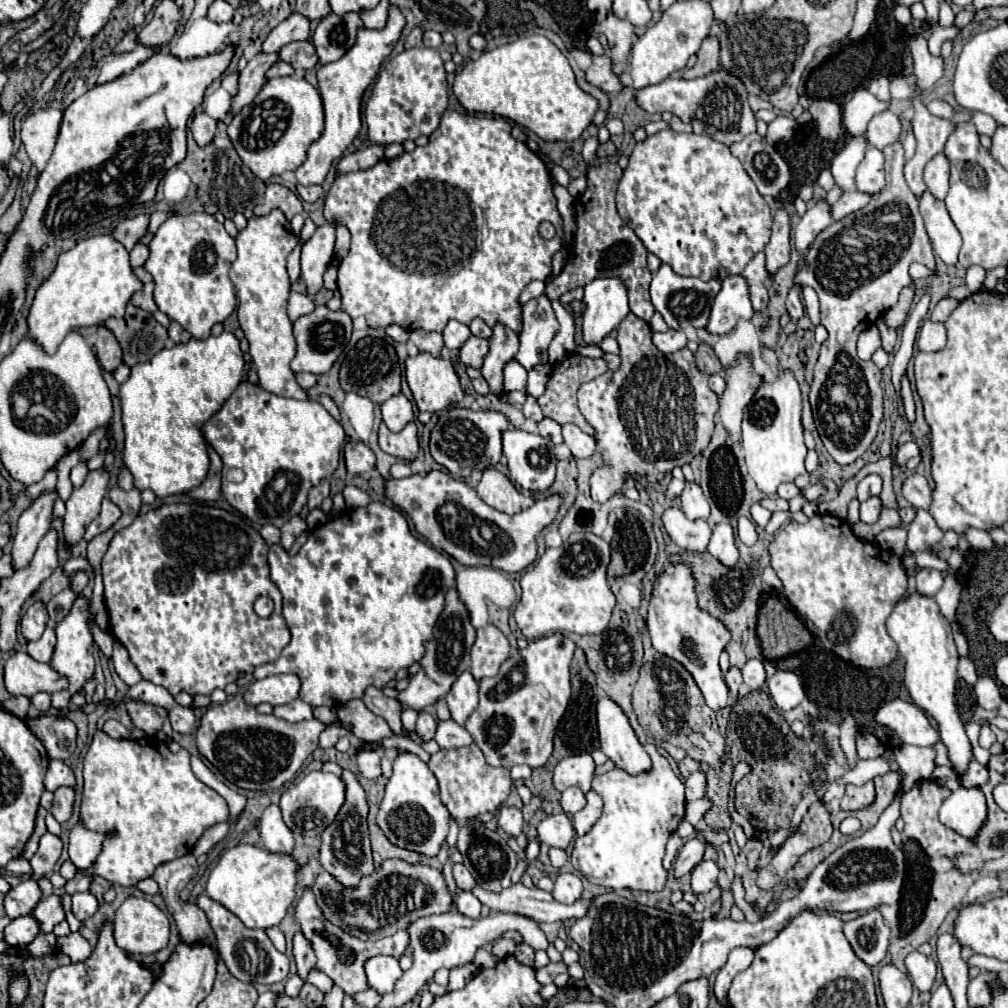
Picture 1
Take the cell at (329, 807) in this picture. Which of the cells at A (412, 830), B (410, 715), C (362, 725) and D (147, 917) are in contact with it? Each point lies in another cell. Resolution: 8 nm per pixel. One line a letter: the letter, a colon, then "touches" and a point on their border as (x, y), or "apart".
A: apart
B: apart
C: apart
D: apart

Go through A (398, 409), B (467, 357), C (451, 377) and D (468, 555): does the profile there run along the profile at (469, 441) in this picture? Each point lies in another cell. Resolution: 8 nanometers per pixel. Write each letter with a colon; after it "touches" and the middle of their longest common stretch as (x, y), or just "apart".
A: apart
B: apart
C: touches (448, 407)
D: touches (450, 473)

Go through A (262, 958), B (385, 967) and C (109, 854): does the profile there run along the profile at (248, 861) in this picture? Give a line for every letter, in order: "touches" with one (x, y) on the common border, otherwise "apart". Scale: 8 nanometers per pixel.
A: touches (232, 912)
B: apart
C: apart

